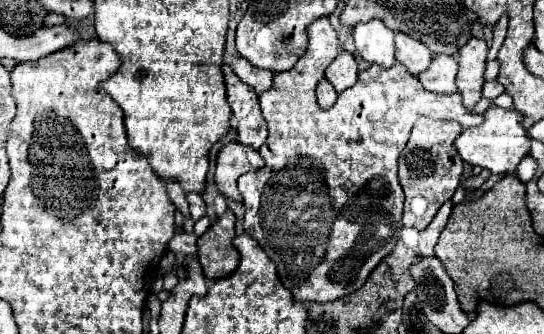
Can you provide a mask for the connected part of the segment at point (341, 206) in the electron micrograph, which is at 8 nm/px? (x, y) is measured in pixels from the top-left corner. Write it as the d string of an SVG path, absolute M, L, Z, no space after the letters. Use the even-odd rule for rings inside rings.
M326 16L318 18L310 28L308 28L308 50L306 54L298 60L298 64L288 70L288 72L278 72L274 74L274 90L268 90L264 94L260 94L260 108L262 108L262 116L264 120L268 122L268 138L266 142L262 144L260 148L260 156L264 158L266 166L258 172L248 172L244 176L240 176L238 180L238 188L244 196L244 206L246 206L246 216L244 216L244 230L246 234L254 236L258 240L258 244L264 248L264 252L272 258L272 262L276 264L278 268L278 276L280 280L284 282L286 288L290 288L290 292L294 294L294 300L296 302L332 302L332 300L338 300L342 296L348 296L352 294L354 290L358 290L366 278L370 276L370 272L380 264L382 258L386 258L392 248L396 246L398 238L400 238L400 230L402 230L402 206L404 206L404 192L402 192L402 186L398 182L398 156L400 152L404 150L408 138L410 138L410 132L412 132L412 126L416 124L418 118L434 118L434 120L456 120L460 122L464 128L472 128L472 126L478 126L482 122L482 114L474 114L474 112L468 112L462 104L462 96L456 92L456 94L450 94L450 96L440 96L440 94L430 94L422 88L420 80L410 76L406 72L406 68L402 68L402 64L394 64L392 68L382 68L378 64L370 66L368 70L360 72L358 74L358 82L344 90L336 104L330 108L330 110L322 110L318 104L316 104L316 86L318 82L324 78L324 70L328 68L328 64L338 56L340 52L340 42L338 42L338 36L336 36L336 30L332 28L332 24L328 22Z

